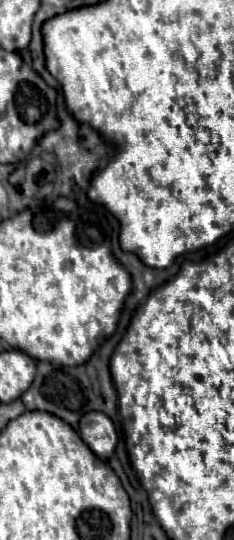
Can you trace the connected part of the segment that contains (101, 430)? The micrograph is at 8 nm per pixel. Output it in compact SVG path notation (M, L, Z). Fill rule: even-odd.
M90 411L80 421L80 437L86 441L86 445L104 461L108 461L116 449L118 435L114 429L114 423L108 415L100 411Z

